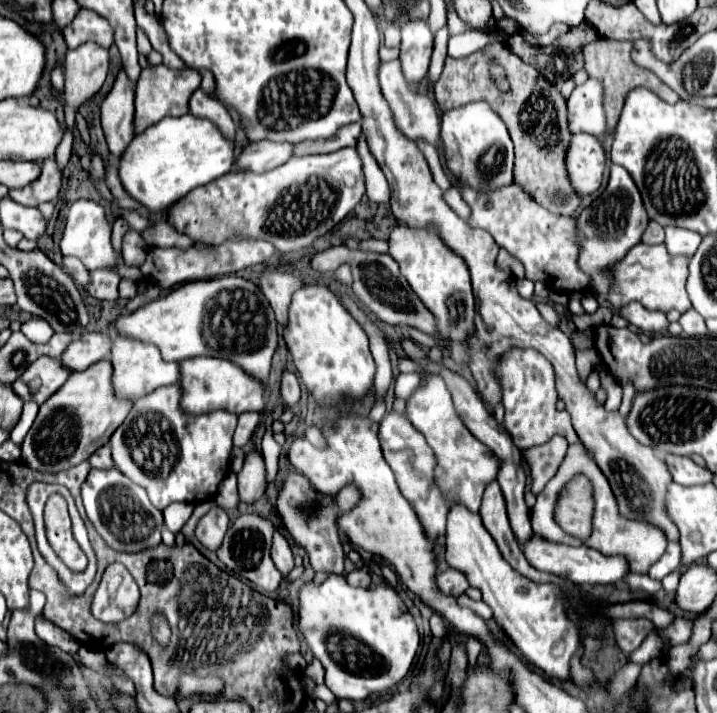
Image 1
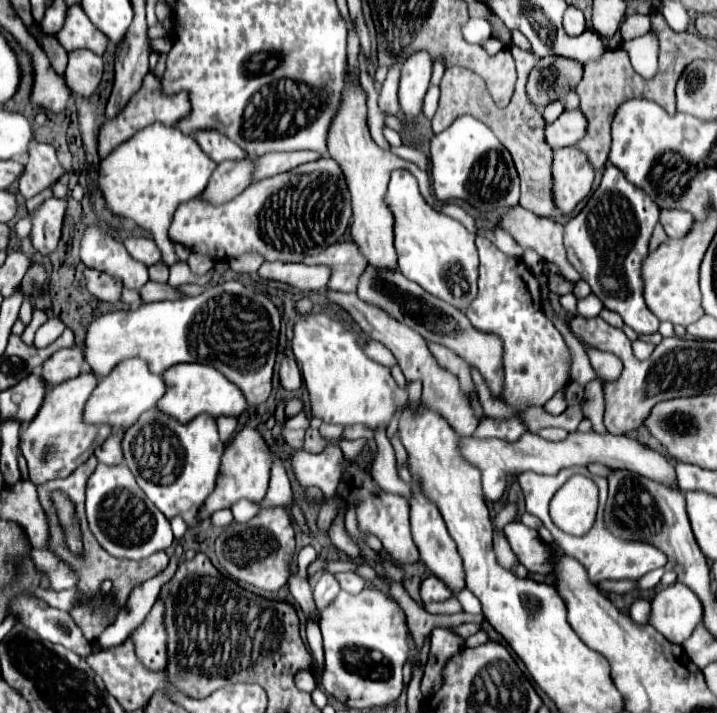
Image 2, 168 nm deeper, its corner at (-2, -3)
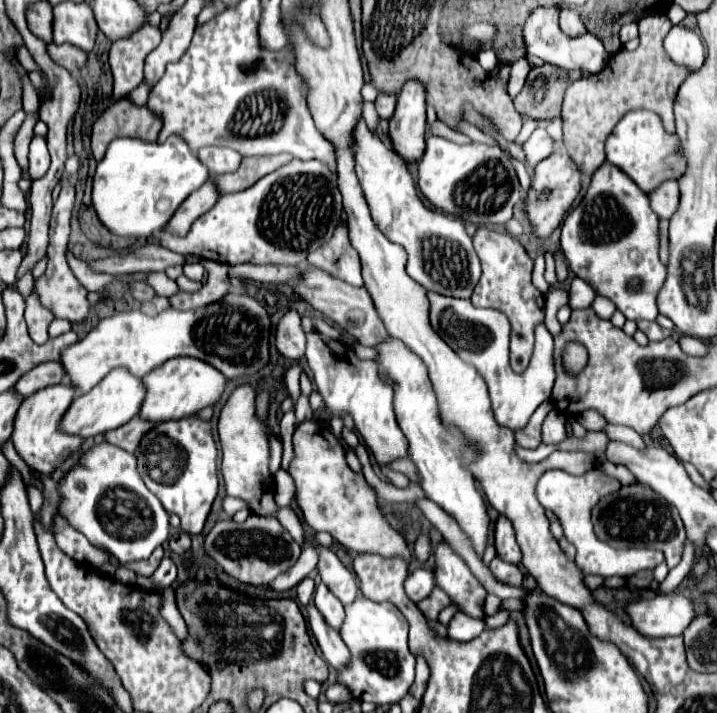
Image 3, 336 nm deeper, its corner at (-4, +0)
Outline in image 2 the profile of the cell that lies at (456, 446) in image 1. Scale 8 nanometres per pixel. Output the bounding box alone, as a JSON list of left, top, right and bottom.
[460,432,676,502]

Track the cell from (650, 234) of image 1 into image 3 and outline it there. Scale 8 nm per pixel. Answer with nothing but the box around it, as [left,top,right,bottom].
[659,219,669,265]

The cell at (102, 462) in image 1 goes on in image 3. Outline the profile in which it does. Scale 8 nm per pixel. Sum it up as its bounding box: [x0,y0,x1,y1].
[106,417,154,453]

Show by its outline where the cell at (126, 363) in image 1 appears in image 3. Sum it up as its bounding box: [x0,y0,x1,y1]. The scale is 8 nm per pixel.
[60,369,144,439]

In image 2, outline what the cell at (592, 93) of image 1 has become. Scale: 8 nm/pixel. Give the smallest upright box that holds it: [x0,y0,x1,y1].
[546,110,586,150]

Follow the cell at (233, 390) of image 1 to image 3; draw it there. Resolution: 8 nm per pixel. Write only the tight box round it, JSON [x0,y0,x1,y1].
[140,357,226,423]

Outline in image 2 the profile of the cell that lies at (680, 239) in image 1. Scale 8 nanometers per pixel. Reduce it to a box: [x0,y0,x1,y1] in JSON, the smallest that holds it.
[660,210,694,238]

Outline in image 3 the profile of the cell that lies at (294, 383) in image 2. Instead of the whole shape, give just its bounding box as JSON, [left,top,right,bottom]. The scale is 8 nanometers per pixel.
[276,309,306,363]

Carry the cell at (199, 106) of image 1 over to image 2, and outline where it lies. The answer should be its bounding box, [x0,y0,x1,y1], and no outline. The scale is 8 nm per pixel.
[194,130,246,162]

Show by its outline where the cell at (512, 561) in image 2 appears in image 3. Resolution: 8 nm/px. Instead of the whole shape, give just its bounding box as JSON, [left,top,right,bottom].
[490,557,522,585]

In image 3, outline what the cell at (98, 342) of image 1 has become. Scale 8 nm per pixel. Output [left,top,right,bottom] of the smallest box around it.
[14,361,64,397]

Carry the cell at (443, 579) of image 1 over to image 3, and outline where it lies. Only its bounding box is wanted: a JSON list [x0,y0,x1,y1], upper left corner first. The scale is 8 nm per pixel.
[404,569,434,603]

